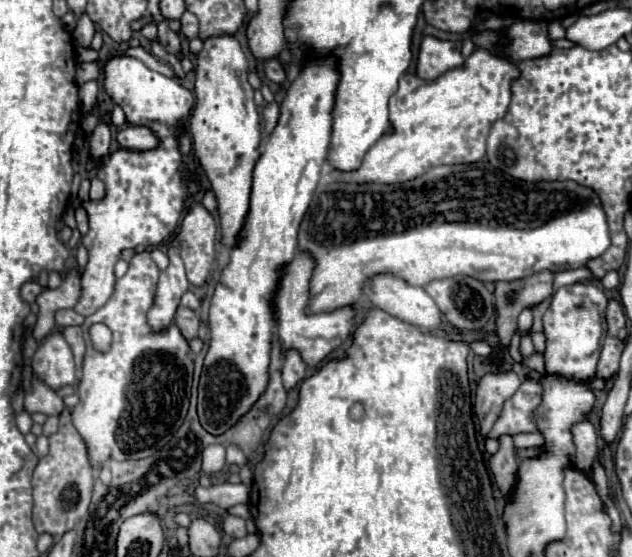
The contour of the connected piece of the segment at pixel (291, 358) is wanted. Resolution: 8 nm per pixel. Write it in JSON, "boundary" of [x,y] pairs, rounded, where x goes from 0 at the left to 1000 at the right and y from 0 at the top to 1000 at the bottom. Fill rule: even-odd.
{"boundary":[[[464,628],[451,632],[451,654],[448,654],[448,693],[454,700],[464,700],[470,686],[476,686],[483,679],[483,650],[476,646],[476,639]]]}

